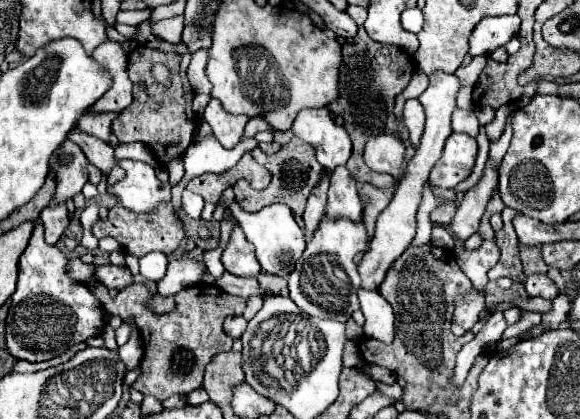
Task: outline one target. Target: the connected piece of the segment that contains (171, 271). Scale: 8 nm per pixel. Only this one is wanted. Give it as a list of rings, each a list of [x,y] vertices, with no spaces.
[[[189,257],[169,261],[165,277],[157,281],[157,295],[163,295],[163,297],[175,295],[185,287],[195,285],[201,273],[203,273],[203,263],[197,263]]]

